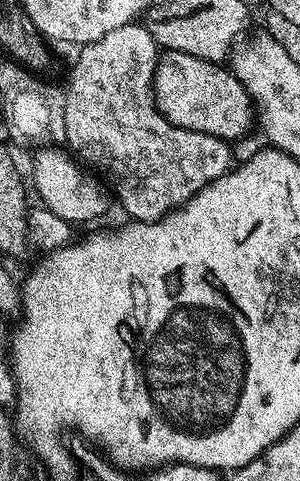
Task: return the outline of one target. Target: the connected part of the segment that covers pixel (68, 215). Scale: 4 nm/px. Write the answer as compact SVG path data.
M61 148L36 151L34 158L37 159L33 162L33 182L37 185L38 196L41 197L40 205L70 224L99 221L108 212L109 202L111 203L111 194L106 183L97 176L88 178L84 174L86 171L64 149L63 151L59 149Z

